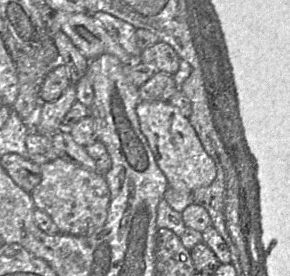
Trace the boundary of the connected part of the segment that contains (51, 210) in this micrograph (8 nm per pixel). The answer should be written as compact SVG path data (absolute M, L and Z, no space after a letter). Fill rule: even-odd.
M57 157L40 165L41 181L30 192L36 209L46 212L59 233L89 236L101 228L107 219L110 191L104 175Z

